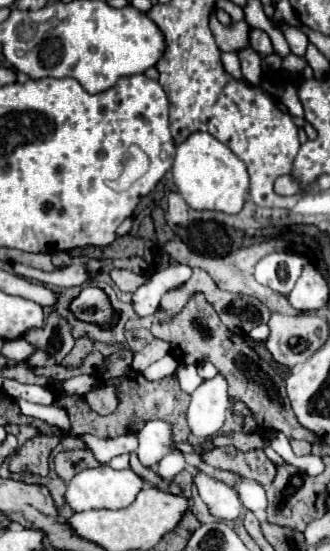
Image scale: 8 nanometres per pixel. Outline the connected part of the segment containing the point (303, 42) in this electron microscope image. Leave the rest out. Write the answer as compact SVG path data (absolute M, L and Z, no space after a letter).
M285 24L281 26L281 30L283 30L283 34L285 34L287 42L289 42L291 52L297 54L297 56L305 56L305 50L307 50L307 44L309 44L307 36L301 30L291 28L291 26L285 26Z

